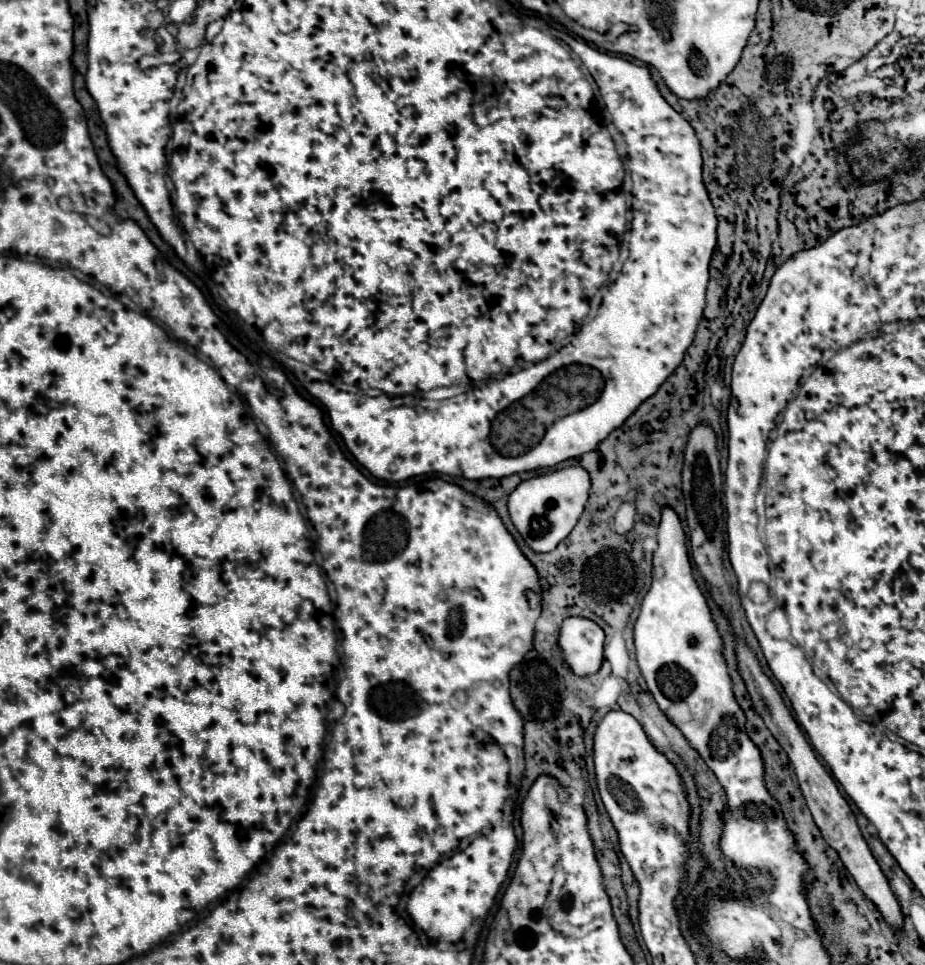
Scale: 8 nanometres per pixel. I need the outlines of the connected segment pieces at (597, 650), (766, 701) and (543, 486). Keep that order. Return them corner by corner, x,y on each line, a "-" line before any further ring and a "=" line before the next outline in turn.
583,617
567,618
559,632
559,648
579,676
587,676
599,670
603,662
603,640
605,634
593,620
=
739,640
737,642
737,660
739,660
739,670
741,670
741,676
747,684
747,690
751,694
751,700
753,700
753,708
759,712
759,716
765,720
767,728
771,730
771,734
777,738
777,742
781,744
781,748
787,752
789,760
791,760
791,766
795,768
795,774
799,778
799,786
801,786
801,792
807,800
807,806
813,814
813,820
815,824
819,826
825,842
835,848
843,860
843,864
847,866
847,870
851,872
851,876
855,878
857,886
865,892
865,896
881,910
881,914
885,916
885,920
897,928
901,928
903,924
903,914
901,914
901,908
889,888
889,882
887,878
883,876
877,860
873,858
871,850
867,848
861,832
859,832
859,826
855,822
855,816
847,804
847,800
841,796
835,780
829,776
829,772
821,766
821,762
817,760
813,748
807,744
801,728
797,726
797,722
793,720
793,716
789,714
785,702
781,700
779,692
775,690
775,686
771,684
771,680
761,672
761,666
755,658
755,654
751,652
751,648
=
567,466
523,480
509,496
509,516
535,552
551,552
579,522
591,490
591,476
583,466

